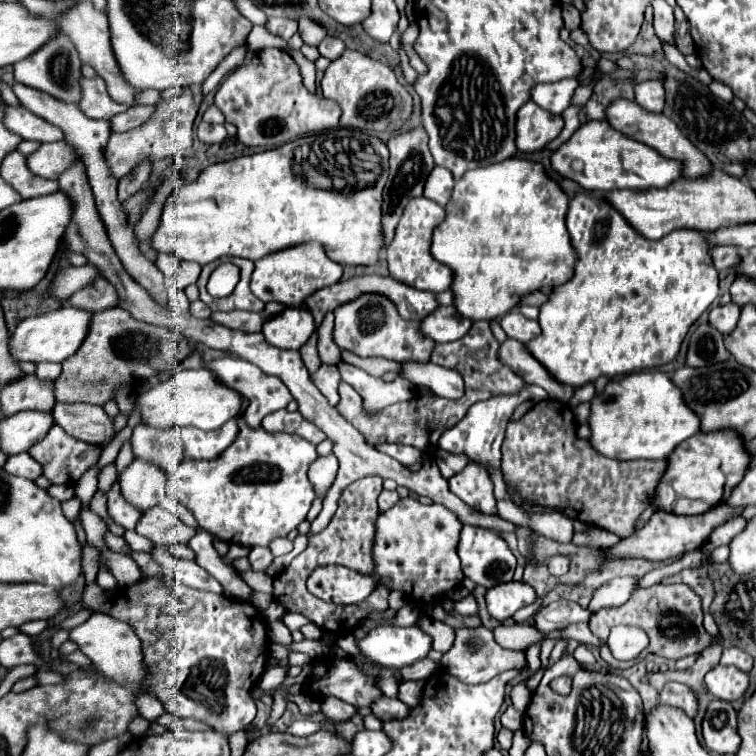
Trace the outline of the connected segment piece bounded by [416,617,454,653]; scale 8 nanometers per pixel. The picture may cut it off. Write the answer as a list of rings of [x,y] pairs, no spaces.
[[[420,617],[416,625],[422,625],[422,631],[432,637],[432,649],[446,653],[454,643],[454,629],[442,621],[436,621],[432,617]]]

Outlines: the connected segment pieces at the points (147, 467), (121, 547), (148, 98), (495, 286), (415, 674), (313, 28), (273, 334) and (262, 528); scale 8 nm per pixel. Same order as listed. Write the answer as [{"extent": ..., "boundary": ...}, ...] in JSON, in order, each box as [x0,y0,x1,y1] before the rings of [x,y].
[{"extent":[118,461,166,513],"boundary":[[[134,461],[120,473],[118,483],[124,499],[142,513],[154,505],[160,505],[166,493],[166,473],[146,461]]]},{"extent":[106,533,132,555],"boundary":[[[106,533],[106,545],[112,549],[112,551],[118,551],[118,553],[124,553],[124,555],[130,555],[132,549],[128,547],[128,543],[124,541],[124,537],[116,537],[112,533]]]},{"extent":[136,91,160,105],"boundary":[[[140,91],[136,95],[136,105],[156,105],[160,101],[158,91]]]},{"extent":[430,157,576,321],"boundary":[[[512,157],[488,167],[466,171],[456,183],[452,199],[444,209],[446,217],[434,229],[430,253],[436,261],[452,269],[450,289],[454,293],[454,307],[462,317],[470,321],[500,319],[518,307],[522,297],[542,287],[558,287],[574,275],[576,253],[564,225],[568,197],[544,173],[540,163]]]},{"extent":[400,659,436,681],"boundary":[[[420,659],[420,661],[416,661],[408,667],[402,667],[400,675],[402,675],[404,681],[408,681],[408,679],[426,679],[426,677],[430,677],[430,673],[434,673],[434,669],[436,669],[436,663],[432,659]]]},{"extent":[298,19,326,45],"boundary":[[[302,19],[298,33],[306,45],[318,45],[326,37],[326,29],[312,19]]]},{"extent":[264,307,316,349],"boundary":[[[288,307],[264,323],[264,337],[278,349],[300,349],[314,333],[316,323],[308,309]]]},{"extent":[176,417,318,547],"boundary":[[[238,417],[238,427],[240,433],[236,441],[222,453],[222,457],[212,461],[182,461],[176,473],[184,483],[184,487],[178,487],[178,499],[194,513],[198,525],[216,539],[240,543],[244,547],[268,545],[276,537],[286,537],[306,519],[306,513],[316,497],[306,471],[318,453],[316,447],[302,437],[294,437],[290,433],[266,433],[262,427],[250,429],[242,417]]]}]

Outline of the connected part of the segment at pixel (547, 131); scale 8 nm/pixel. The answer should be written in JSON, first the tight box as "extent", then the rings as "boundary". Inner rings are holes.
{"extent":[516,101,562,153],"boundary":[[[528,101],[516,115],[516,147],[524,153],[544,149],[546,143],[558,137],[562,127],[562,117],[544,111],[534,101]]]}

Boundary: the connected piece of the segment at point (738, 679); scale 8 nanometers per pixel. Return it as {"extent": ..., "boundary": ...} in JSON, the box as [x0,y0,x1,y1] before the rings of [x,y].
{"extent":[704,665,748,701],"boundary":[[[716,665],[714,669],[710,669],[706,673],[704,681],[706,681],[708,691],[716,699],[724,699],[724,701],[736,701],[748,689],[748,673],[744,673],[736,667]]]}

